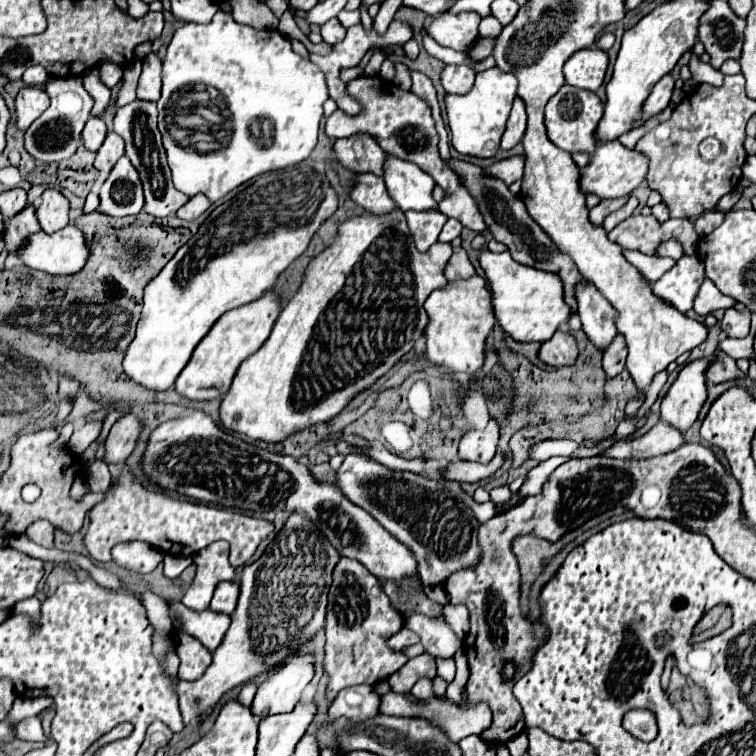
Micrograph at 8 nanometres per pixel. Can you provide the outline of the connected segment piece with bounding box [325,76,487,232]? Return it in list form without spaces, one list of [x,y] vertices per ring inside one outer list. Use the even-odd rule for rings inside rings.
[[[359,76],[347,84],[347,90],[353,98],[357,98],[363,104],[363,112],[357,114],[357,118],[345,118],[341,110],[335,110],[325,125],[325,133],[330,139],[344,138],[353,134],[369,134],[377,140],[377,144],[387,152],[401,160],[411,160],[421,170],[425,170],[445,192],[447,198],[439,204],[439,212],[447,218],[459,220],[465,228],[483,232],[487,230],[483,216],[479,212],[479,206],[475,198],[463,188],[457,180],[457,174],[445,166],[445,162],[439,156],[439,134],[435,130],[435,120],[431,118],[431,108],[425,100],[421,100],[411,91],[402,89],[389,89],[387,82],[375,76]]]

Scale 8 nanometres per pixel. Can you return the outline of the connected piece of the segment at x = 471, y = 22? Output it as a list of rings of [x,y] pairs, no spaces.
[[[443,12],[439,14],[437,18],[433,18],[433,22],[425,28],[425,32],[439,44],[439,46],[445,46],[445,48],[451,48],[451,50],[457,50],[457,52],[465,52],[477,38],[479,38],[479,22],[481,22],[481,16],[475,14],[475,12],[461,12],[461,14],[449,14],[449,12]]]

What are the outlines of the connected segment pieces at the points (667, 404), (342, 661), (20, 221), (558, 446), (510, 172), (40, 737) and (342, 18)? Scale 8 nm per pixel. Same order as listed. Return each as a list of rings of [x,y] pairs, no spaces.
[[[713,356],[699,358],[683,366],[669,394],[661,402],[661,420],[677,426],[677,430],[689,430],[707,400],[705,370],[711,366],[711,362]]]
[[[341,558],[333,572],[333,584],[329,590],[327,606],[327,644],[325,644],[325,672],[329,674],[327,698],[333,700],[343,688],[357,684],[373,684],[387,680],[397,672],[407,656],[387,646],[387,640],[403,628],[403,616],[389,604],[381,582],[361,562]]]
[[[29,204],[21,214],[17,214],[17,218],[11,218],[5,230],[5,248],[9,254],[19,252],[21,246],[29,240],[31,234],[41,232],[41,226],[37,222],[35,216],[35,208]]]
[[[545,440],[545,442],[539,442],[537,446],[533,446],[531,458],[543,462],[543,460],[547,460],[551,456],[569,456],[577,448],[579,446],[573,440]]]
[[[511,156],[507,160],[501,160],[501,162],[495,162],[491,164],[489,168],[485,168],[485,176],[491,176],[491,178],[499,178],[503,180],[507,186],[511,186],[515,180],[521,180],[523,178],[523,156]]]
[[[39,716],[23,718],[21,722],[17,722],[17,728],[13,728],[13,732],[15,732],[15,738],[19,738],[19,740],[27,740],[27,742],[43,742],[45,740]]]
[[[341,10],[341,12],[337,14],[337,20],[339,20],[345,28],[349,28],[349,26],[353,26],[353,24],[359,24],[359,22],[361,22],[361,18],[359,18],[359,10],[355,10],[355,12]]]

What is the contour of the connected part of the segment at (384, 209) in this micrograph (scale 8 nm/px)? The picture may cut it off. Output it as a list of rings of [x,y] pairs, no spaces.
[[[359,174],[349,196],[371,214],[389,214],[395,210],[395,202],[387,194],[383,178],[377,178],[375,174]]]

